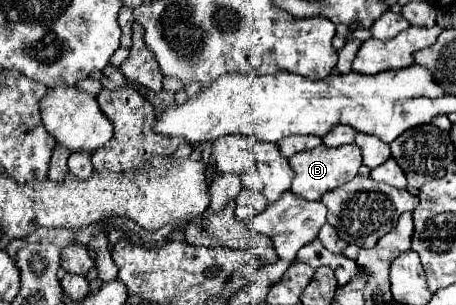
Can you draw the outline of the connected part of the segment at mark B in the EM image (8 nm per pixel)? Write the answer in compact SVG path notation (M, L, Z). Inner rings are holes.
M347 144L341 148L317 146L313 150L297 152L295 156L291 156L289 166L295 172L295 178L291 182L291 192L305 200L319 200L325 192L329 192L341 184L347 184L349 180L353 180L357 176L359 166L361 166L361 150L355 144Z

